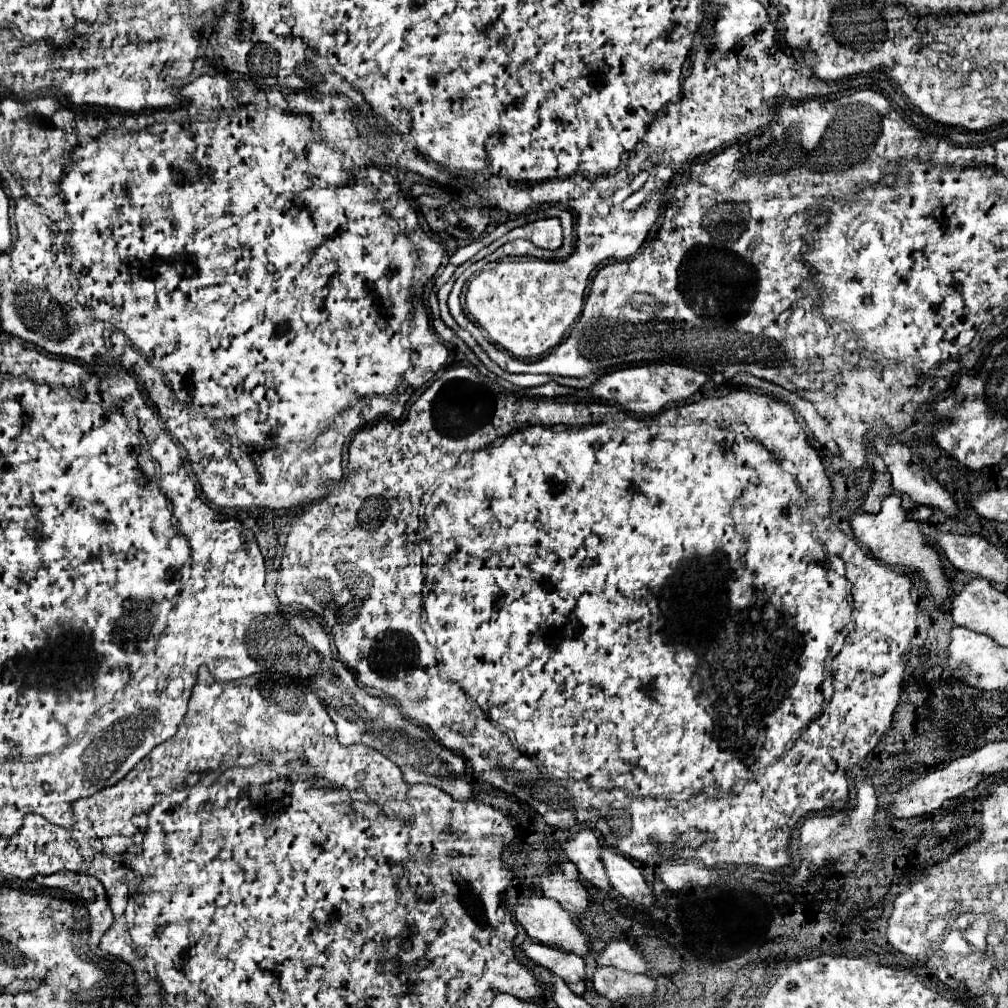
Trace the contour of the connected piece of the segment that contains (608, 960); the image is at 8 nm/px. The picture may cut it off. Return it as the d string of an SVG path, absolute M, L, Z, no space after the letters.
M611 939L605 941L603 951L599 951L597 955L597 965L609 965L609 967L617 967L629 973L647 973L647 967L641 959L639 953L635 953L635 949L621 939Z

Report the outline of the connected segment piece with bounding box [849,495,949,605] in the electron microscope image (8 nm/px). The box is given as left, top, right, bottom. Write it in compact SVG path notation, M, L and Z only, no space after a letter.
M899 495L885 497L881 501L881 511L875 513L875 515L873 513L855 513L855 515L851 515L849 523L853 527L853 533L881 561L885 561L889 565L913 567L919 573L923 573L925 579L929 581L929 589L935 595L935 601L939 605L949 595L949 585L947 585L947 579L943 575L943 567L941 567L939 555L937 555L937 551L931 545L927 545L925 537L919 531L919 523L911 521L911 519L905 519L907 511L901 507L901 499L893 499L893 497L899 497Z

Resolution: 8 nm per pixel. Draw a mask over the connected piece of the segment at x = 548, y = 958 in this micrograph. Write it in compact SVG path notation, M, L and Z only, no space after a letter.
M523 941L519 945L519 949L525 953L525 957L529 957L533 963L549 969L551 973L559 975L567 987L577 993L583 995L585 991L585 963L583 957L575 955L575 953L565 953L535 941Z

